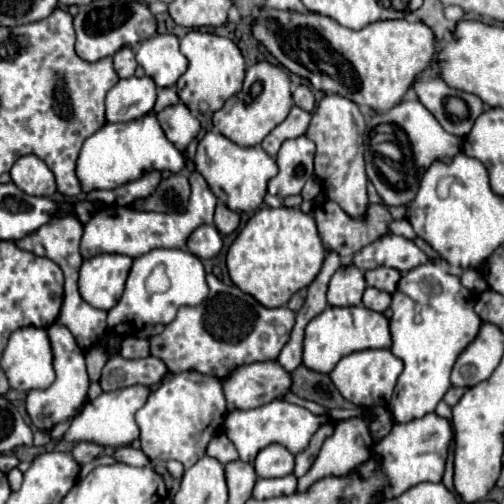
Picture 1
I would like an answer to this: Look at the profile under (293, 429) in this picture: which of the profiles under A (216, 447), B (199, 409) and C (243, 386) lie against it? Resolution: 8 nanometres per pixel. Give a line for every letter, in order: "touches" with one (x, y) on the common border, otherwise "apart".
A: touches (232, 442)
B: touches (224, 419)
C: touches (256, 407)

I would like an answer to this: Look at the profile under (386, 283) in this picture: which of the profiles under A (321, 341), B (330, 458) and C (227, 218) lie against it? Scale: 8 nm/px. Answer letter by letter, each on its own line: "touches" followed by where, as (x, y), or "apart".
A: apart
B: apart
C: apart

